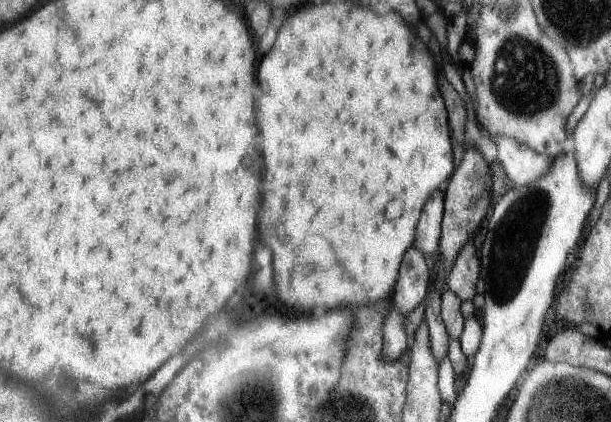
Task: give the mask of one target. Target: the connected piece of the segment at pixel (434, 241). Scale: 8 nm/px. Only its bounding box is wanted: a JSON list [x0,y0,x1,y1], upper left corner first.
[416,191,446,263]

